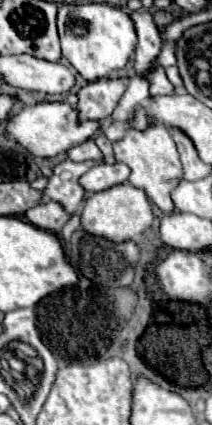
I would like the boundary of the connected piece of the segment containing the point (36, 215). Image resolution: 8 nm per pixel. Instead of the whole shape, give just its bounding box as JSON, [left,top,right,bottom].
[26,200,70,234]

